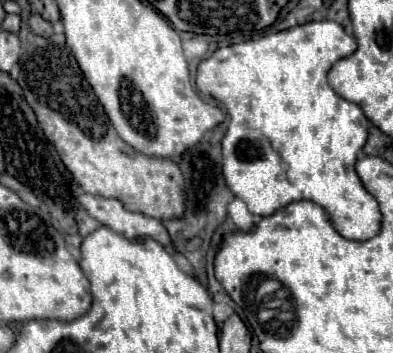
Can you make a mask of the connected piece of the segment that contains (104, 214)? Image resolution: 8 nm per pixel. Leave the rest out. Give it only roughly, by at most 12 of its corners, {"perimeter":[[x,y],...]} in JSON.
{"perimeter":[[80,194],[80,206],[130,240],[170,244],[160,220],[124,210],[118,200]]}

